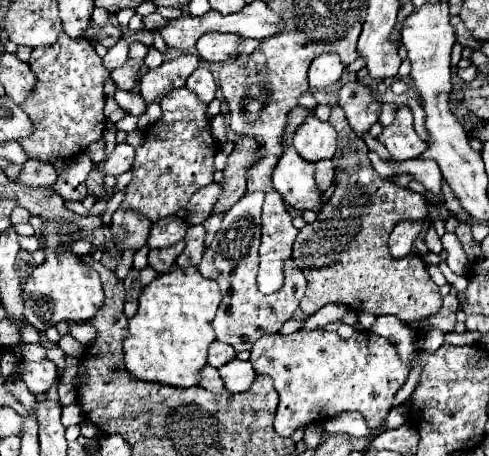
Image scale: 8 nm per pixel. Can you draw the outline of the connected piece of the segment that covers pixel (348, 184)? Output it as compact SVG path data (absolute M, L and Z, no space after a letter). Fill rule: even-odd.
M332 107L330 125L338 131L338 149L332 157L336 167L336 187L326 205L318 211L318 219L314 223L308 223L300 229L296 235L294 247L292 247L292 259L304 273L308 287L300 301L300 309L304 315L316 313L326 303L342 303L358 313L374 313L378 315L396 315L400 321L414 325L422 323L426 317L434 315L442 307L442 297L438 293L438 285L430 279L426 263L420 255L406 255L402 259L394 259L388 249L388 237L396 223L400 221L420 221L426 219L426 201L420 193L414 193L410 189L402 189L388 179L382 179L370 165L368 159L368 147L362 139L354 135L354 131L348 127L348 121L344 117L344 111L340 107Z

